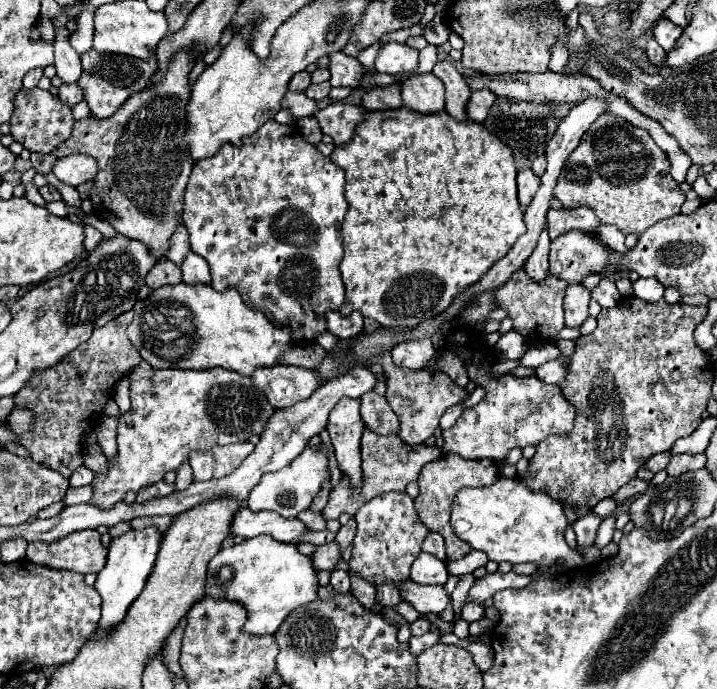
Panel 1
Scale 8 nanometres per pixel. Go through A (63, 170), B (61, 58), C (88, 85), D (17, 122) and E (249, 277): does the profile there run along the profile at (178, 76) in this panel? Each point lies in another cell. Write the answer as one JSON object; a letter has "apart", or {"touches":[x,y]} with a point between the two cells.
{"A":{"touches":[88,155]},"B":"apart","C":{"touches":[118,108]},"D":{"touches":[66,138]},"E":{"touches":[184,193]}}

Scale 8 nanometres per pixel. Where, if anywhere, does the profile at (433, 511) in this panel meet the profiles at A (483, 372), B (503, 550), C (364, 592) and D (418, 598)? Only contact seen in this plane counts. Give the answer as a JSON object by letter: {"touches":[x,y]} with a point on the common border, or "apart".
{"A":{"touches":[469,459]},"B":{"touches":[451,505]},"C":"apart","D":"apart"}

